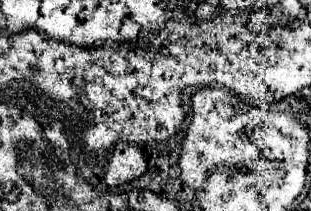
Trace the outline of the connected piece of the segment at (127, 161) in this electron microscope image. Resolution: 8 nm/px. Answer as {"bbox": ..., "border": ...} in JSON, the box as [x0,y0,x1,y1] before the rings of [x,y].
{"bbox":[104,144,147,186],"border":[[[118,144],[116,152],[108,164],[104,174],[104,182],[108,186],[120,186],[124,182],[132,182],[145,173],[147,165],[142,151],[130,144]]]}

